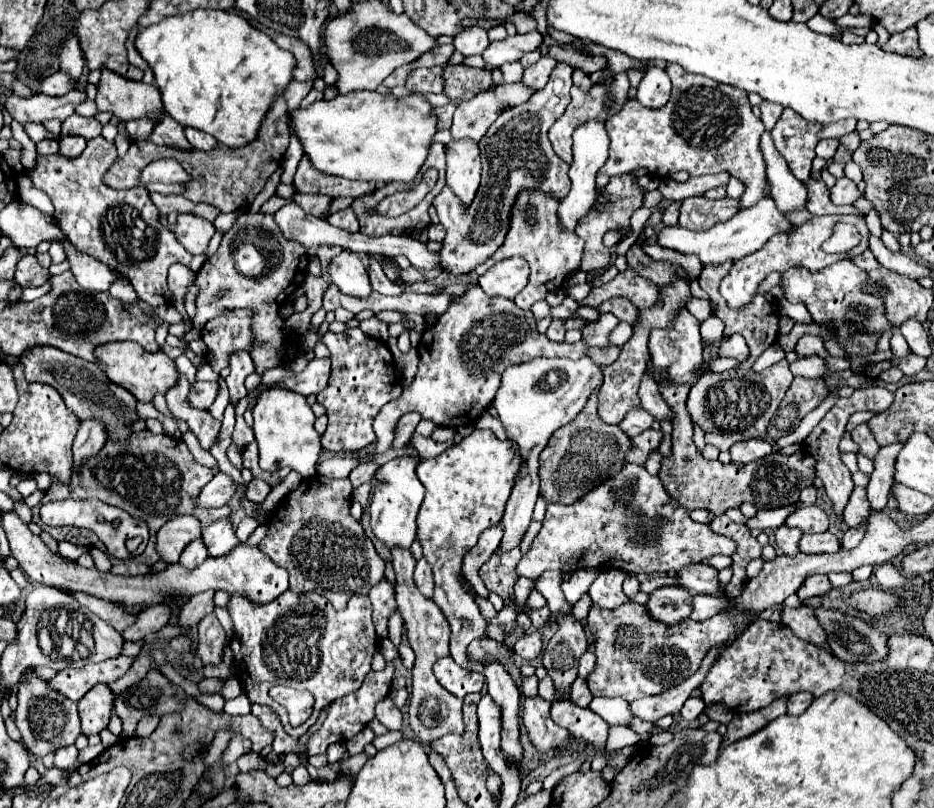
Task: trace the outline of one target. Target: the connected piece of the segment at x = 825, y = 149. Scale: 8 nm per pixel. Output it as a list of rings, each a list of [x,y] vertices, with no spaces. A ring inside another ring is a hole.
[[[823,139],[817,143],[817,157],[831,159],[839,147],[839,139]]]

